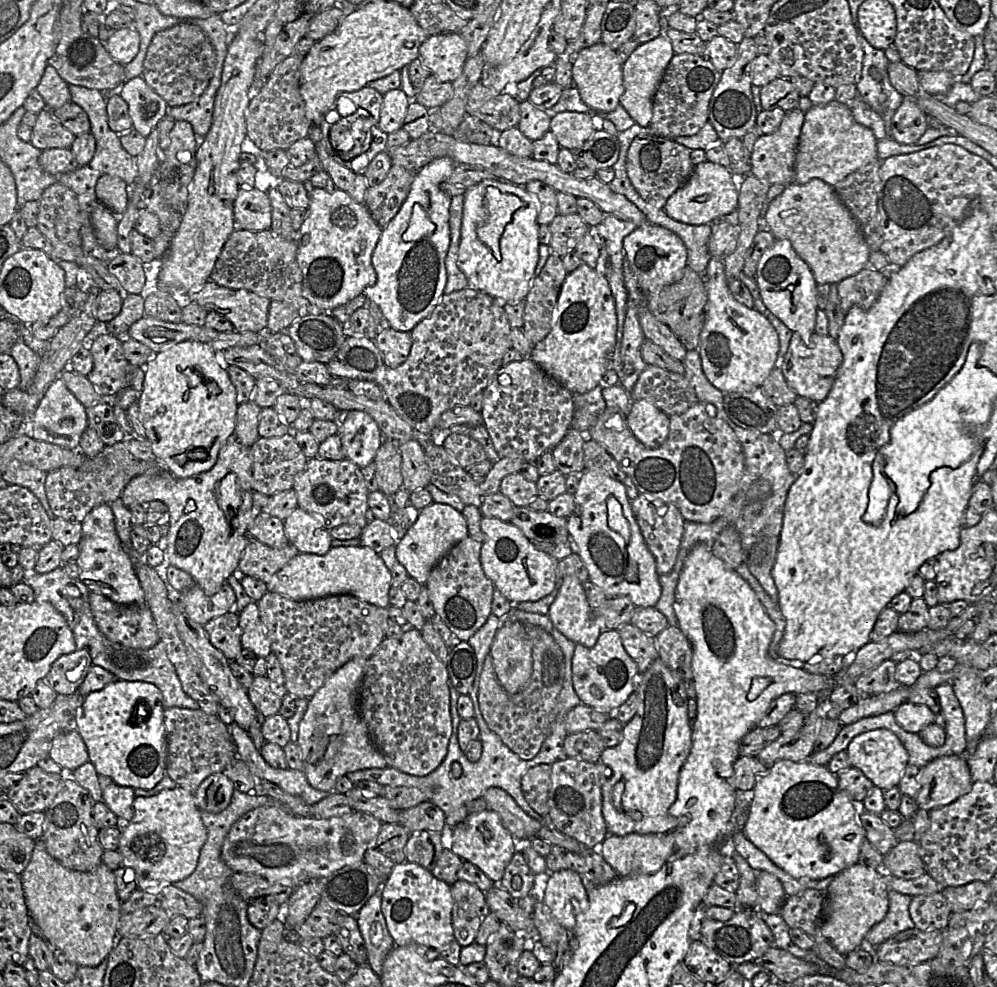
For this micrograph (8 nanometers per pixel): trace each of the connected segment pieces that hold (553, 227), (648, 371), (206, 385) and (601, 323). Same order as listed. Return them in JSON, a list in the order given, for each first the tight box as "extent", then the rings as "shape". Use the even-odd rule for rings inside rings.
[{"extent":[549,213,590,257],"shape":[[[578,213],[557,214],[549,224],[549,229],[551,232],[549,247],[552,253],[560,257],[575,250],[584,235],[590,231],[589,225]]]},{"extent":[630,365,698,416],"shape":[[[648,365],[630,391],[632,401],[648,400],[668,416],[679,415],[698,399],[686,374]]]},{"extent":[138,341,238,478],"shape":[[[199,341],[180,342],[154,354],[145,365],[144,376],[138,405],[146,439],[156,460],[176,478],[188,478],[212,469],[220,449],[234,436],[238,407],[235,387],[217,351]]]},{"extent":[529,262,616,394],"shape":[[[582,262],[578,268],[566,275],[554,310],[551,331],[533,347],[529,358],[572,394],[583,394],[598,386],[604,373],[612,368],[616,331],[615,301],[608,280],[599,268],[592,268]]]}]

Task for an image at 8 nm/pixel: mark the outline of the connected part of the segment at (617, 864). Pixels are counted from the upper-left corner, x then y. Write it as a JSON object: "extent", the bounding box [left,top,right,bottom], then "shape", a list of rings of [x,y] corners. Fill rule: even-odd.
{"extent":[598,832,675,877],"shape":[[[670,832],[631,833],[625,836],[607,835],[598,850],[618,877],[627,877],[656,873],[672,856],[675,845]]]}

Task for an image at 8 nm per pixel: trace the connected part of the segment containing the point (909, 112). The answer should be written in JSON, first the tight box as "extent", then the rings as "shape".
{"extent":[890,98,927,144],"shape":[[[903,98],[892,119],[890,138],[900,144],[915,144],[927,128],[927,115],[911,99]]]}

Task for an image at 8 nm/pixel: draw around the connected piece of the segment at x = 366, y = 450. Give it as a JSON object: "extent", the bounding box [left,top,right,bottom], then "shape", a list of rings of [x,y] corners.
{"extent":[338,410,383,468],"shape":[[[359,410],[340,411],[342,413],[338,435],[341,438],[345,458],[359,468],[374,461],[383,435],[375,420]]]}

